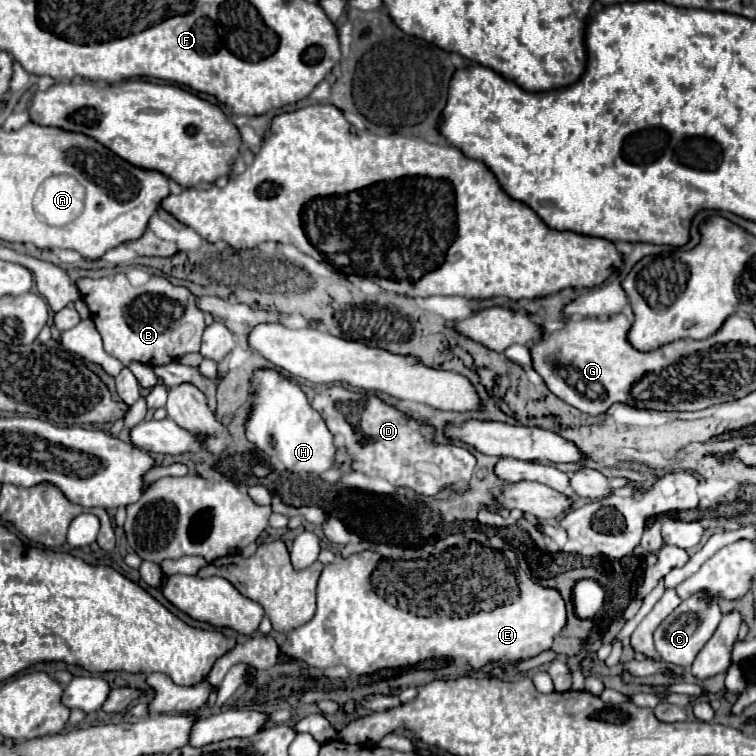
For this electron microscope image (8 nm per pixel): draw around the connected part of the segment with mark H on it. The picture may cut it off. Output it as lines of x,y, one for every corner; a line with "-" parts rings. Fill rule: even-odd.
260,369
254,373
252,399
254,405
252,417
246,423
246,435
264,455
278,457
290,473
298,475
320,475
324,471
340,467
332,433
326,429
320,413
312,409
298,385
282,379
274,369

